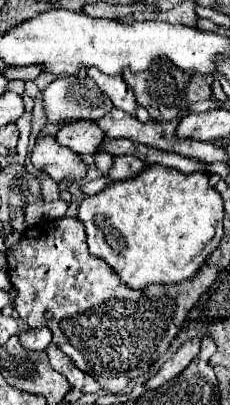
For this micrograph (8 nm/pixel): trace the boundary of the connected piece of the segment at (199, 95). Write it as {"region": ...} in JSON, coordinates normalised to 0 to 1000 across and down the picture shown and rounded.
{"region":[[[835,185],[826,205],[817,205],[817,215],[809,215],[809,244],[817,244],[817,254],[922,244],[904,185]]]}

